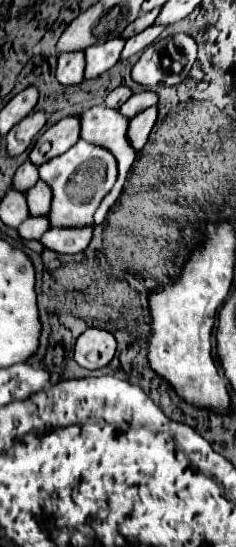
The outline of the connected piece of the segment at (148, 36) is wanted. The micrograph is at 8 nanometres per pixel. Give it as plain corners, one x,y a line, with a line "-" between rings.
149,26
149,28
145,28
143,32
131,36
131,38
125,42
125,48
123,48
123,52
121,52
121,60
127,60
127,58
131,58
133,54
141,52
143,48
147,48
149,44
153,44
153,40
155,40
163,30
165,30
165,26

